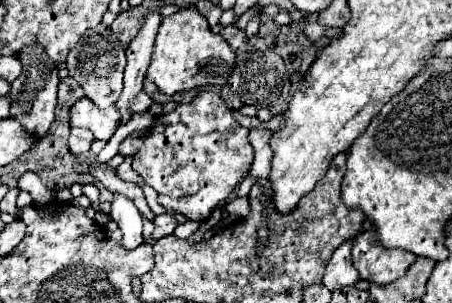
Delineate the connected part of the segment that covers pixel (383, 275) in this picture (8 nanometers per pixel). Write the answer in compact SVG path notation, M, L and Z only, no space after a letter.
M375 230L361 232L353 240L353 266L359 270L359 276L371 284L389 284L397 278L405 276L411 264L415 262L415 254L407 250L385 250L377 246Z

